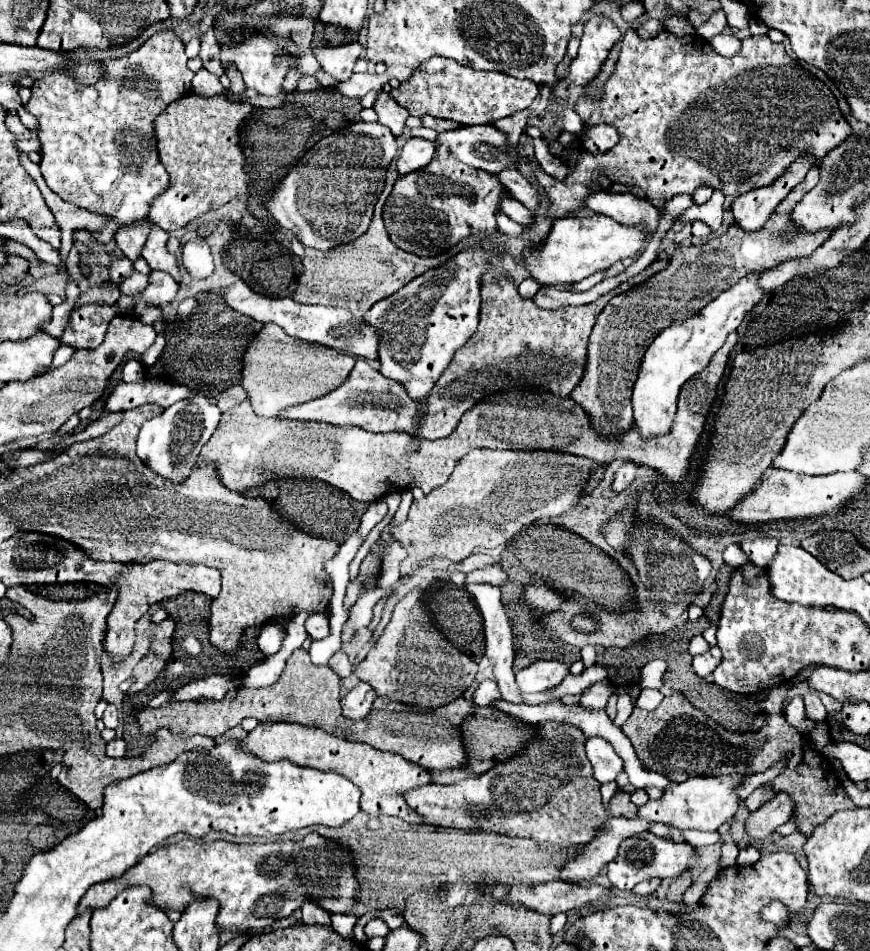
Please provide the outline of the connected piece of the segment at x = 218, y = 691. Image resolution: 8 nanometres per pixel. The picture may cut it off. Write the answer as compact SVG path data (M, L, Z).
M214 675L214 677L198 679L198 681L192 681L192 683L180 687L170 701L184 701L184 699L198 699L198 697L220 699L226 693L226 689L230 689L230 687L240 687L240 685L232 677Z

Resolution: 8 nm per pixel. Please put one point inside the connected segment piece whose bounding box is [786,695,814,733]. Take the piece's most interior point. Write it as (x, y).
(795, 709)

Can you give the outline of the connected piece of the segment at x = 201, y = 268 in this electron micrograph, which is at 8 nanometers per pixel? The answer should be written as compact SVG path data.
M192 239L182 249L182 267L194 277L204 279L214 271L210 245L208 243L192 243Z

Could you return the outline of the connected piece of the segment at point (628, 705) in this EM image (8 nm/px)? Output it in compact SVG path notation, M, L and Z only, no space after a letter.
M616 687L616 691L618 691L618 713L616 713L614 725L622 727L634 709L634 701L628 695L628 687Z

